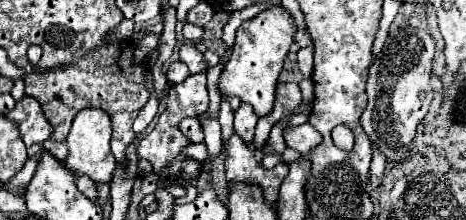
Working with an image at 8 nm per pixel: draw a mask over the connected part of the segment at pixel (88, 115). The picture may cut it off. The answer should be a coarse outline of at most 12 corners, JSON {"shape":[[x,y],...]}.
{"shape":[[83,109],[61,161],[73,175],[109,183],[117,161],[109,115]]}

